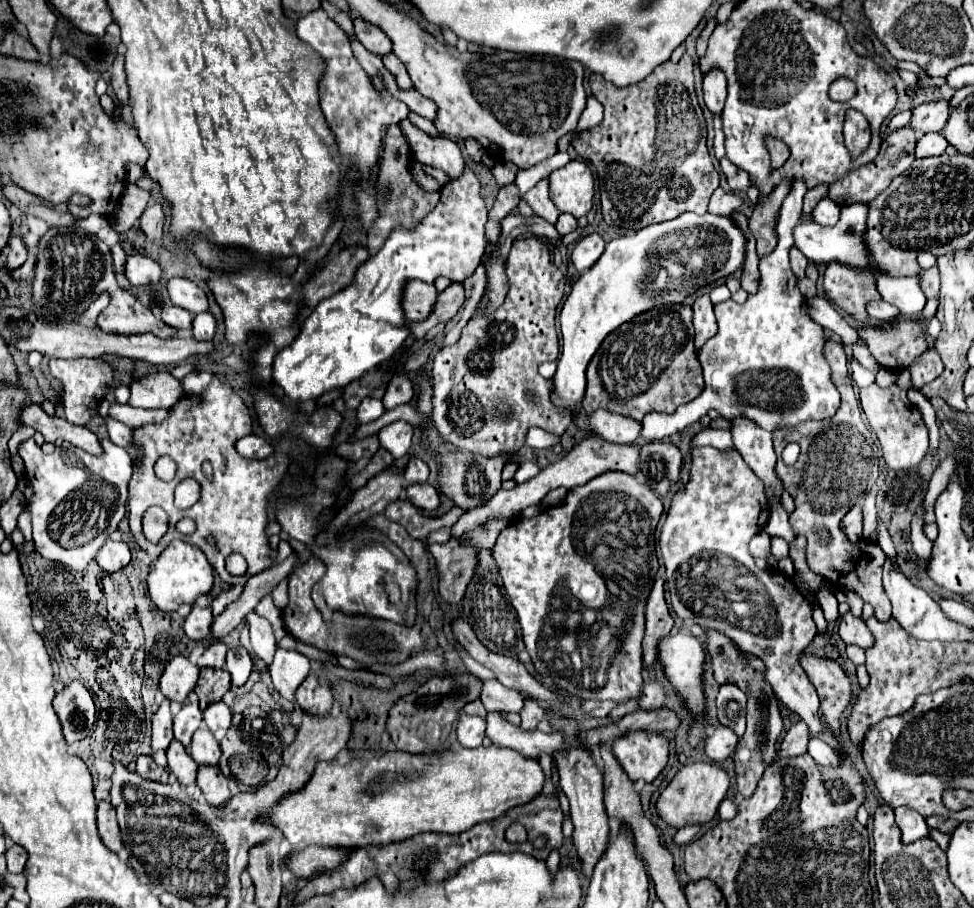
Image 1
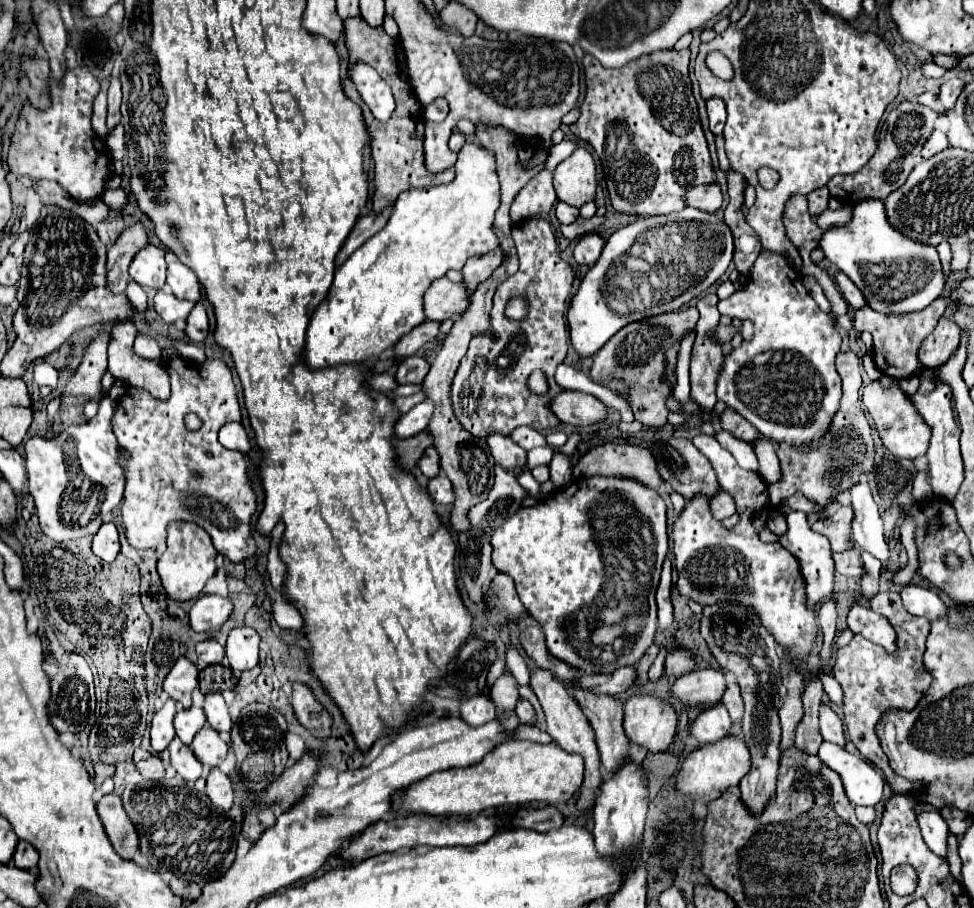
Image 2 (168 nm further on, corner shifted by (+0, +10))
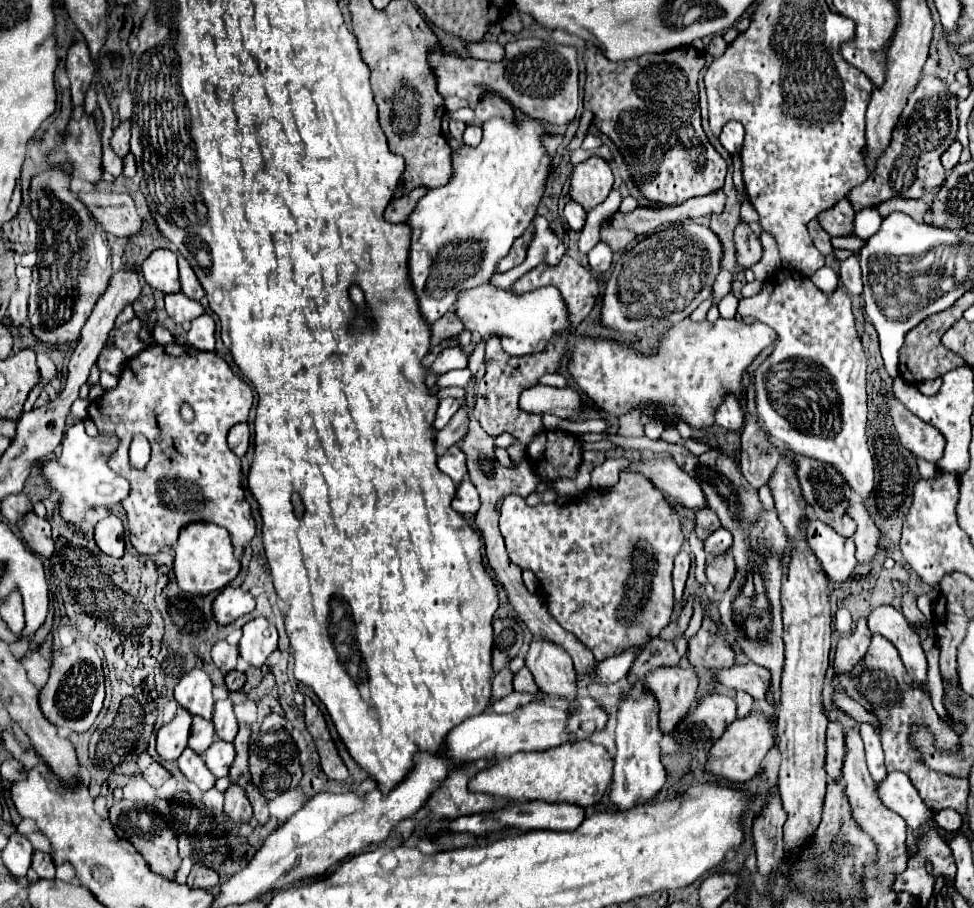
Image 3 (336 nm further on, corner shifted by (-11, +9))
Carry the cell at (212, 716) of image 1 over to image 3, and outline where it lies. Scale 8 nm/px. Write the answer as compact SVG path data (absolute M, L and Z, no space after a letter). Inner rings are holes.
M218 700L214 704L214 716L212 716L216 734L220 740L224 742L234 742L236 732L238 732L238 720L234 716L234 708L232 708L232 700Z

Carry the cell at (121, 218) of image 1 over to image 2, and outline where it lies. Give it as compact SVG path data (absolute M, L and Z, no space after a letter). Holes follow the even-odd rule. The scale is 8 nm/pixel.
M113 189L113 191L105 191L103 201L111 207L111 209L121 209L127 203L127 193L123 189Z

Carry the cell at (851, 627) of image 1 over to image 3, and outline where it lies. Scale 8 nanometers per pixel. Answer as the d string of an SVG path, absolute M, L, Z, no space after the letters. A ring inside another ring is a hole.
M878 606L868 616L868 628L872 634L880 634L890 640L900 652L912 680L926 686L926 656L918 634L910 628L910 622L902 616L902 612L892 606Z

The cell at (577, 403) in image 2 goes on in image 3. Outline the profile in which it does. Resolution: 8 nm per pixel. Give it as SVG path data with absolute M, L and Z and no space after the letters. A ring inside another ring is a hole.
M536 384L522 392L520 408L536 414L554 414L560 418L576 418L582 414L582 398L572 388L554 388Z

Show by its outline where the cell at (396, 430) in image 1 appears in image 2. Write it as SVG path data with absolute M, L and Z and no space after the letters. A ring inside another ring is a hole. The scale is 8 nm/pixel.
M425 399L423 403L415 405L409 413L405 413L399 423L395 425L395 433L399 439L409 439L421 431L427 429L429 421L431 421L431 415L435 411L435 403L431 399Z

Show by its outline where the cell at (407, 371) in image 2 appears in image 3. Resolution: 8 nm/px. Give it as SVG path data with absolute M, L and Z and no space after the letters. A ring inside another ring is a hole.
M446 348L436 356L436 360L430 366L430 372L434 376L442 376L442 374L446 374L450 370L466 368L466 360L468 360L468 356L460 348Z

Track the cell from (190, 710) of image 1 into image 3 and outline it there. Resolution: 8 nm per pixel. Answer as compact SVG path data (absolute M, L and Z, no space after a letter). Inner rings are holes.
M194 716L192 718L192 730L190 730L190 740L188 740L188 746L198 752L198 754L204 754L206 748L214 742L214 724L210 720L204 720L204 718L198 718Z

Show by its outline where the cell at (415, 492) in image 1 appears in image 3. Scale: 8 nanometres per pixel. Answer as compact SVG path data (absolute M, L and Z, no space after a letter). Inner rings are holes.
M468 476L456 486L456 494L452 500L452 508L460 514L476 514L480 508L480 498L478 498L478 490L474 488L474 484L468 480Z

